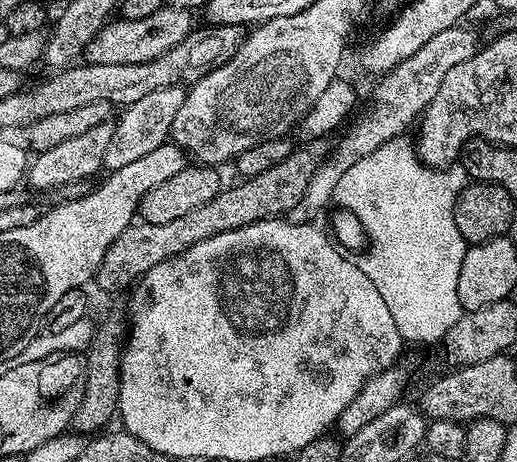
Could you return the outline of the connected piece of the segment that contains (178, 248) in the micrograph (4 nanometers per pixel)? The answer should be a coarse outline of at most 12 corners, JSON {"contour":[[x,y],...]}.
{"contour":[[308,141],[277,167],[220,188],[170,223],[113,239],[95,284],[130,290],[157,263],[301,203],[333,145]]}

